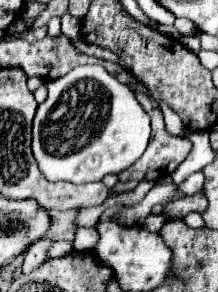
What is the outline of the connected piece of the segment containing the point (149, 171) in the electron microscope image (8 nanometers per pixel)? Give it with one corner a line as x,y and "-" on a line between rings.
134,89
134,93
138,95
136,99
142,103
146,113
150,115
152,137
150,137
146,153
132,167
128,167
128,171
122,171
118,177
120,177
120,181
130,181
130,179
154,181
154,179
172,175
176,171
176,167
190,153
192,143
188,137
176,137
166,131
162,111
160,111
158,103
152,101
152,97
148,95
146,89
144,91

